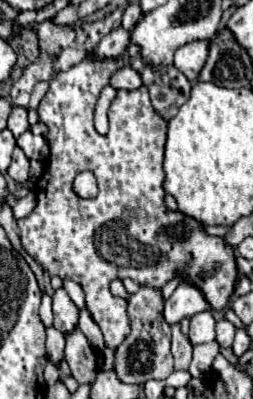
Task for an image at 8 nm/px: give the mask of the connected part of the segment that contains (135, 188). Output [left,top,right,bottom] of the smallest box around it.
[19,51,237,349]

